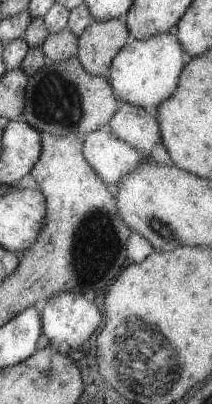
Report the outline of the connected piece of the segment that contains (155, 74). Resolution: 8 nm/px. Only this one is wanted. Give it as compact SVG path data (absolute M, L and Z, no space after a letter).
M173 33L151 36L149 39L138 40L133 37L113 58L107 77L114 94L125 104L131 104L158 117L159 104L171 97L179 83L183 68L183 48Z

